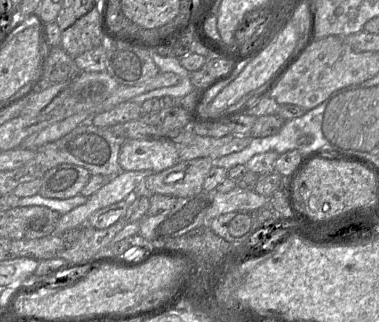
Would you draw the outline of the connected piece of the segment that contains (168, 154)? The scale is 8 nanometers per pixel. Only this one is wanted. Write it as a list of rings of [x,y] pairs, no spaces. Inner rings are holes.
[[[170,139],[125,140],[119,153],[121,171],[161,172],[179,162],[178,151]]]

